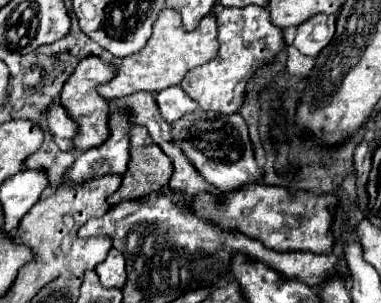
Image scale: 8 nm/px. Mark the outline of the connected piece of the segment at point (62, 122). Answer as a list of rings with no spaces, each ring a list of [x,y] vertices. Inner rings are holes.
[[[53,102],[49,104],[47,110],[43,110],[43,116],[47,120],[47,126],[49,126],[49,132],[53,134],[53,140],[55,144],[61,148],[61,150],[73,150],[73,144],[71,144],[71,138],[77,130],[75,122],[67,116],[67,112],[63,112],[61,104],[59,102]]]

